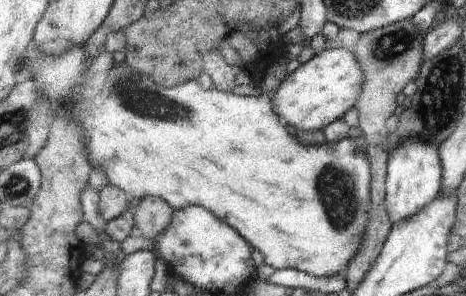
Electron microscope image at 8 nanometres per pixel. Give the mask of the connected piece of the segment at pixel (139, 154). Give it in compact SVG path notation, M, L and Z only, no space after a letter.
M85 45L73 46L60 56L48 56L30 48L30 55L26 58L18 76L19 81L27 78L35 80L42 94L49 100L60 102L63 98L66 102L74 103L74 114L80 121L86 139L86 152L93 168L101 168L110 179L110 185L120 187L129 192L134 198L142 200L149 196L161 196L166 199L175 210L187 206L201 206L211 210L219 219L225 220L234 227L255 249L263 253L267 264L276 269L297 269L315 277L333 277L339 273L347 273L350 263L360 253L368 237L368 229L371 220L371 163L367 153L361 155L358 151L364 151L364 143L356 139L343 138L334 142L326 141L321 145L303 145L292 133L287 131L280 117L272 106L271 93L263 93L259 96L242 96L232 92L222 92L217 89L201 87L195 80L184 83L174 88L164 88L153 80L139 78L130 71L130 67L121 63L117 66L113 63L113 52L105 49L103 53L93 58L88 57Z

